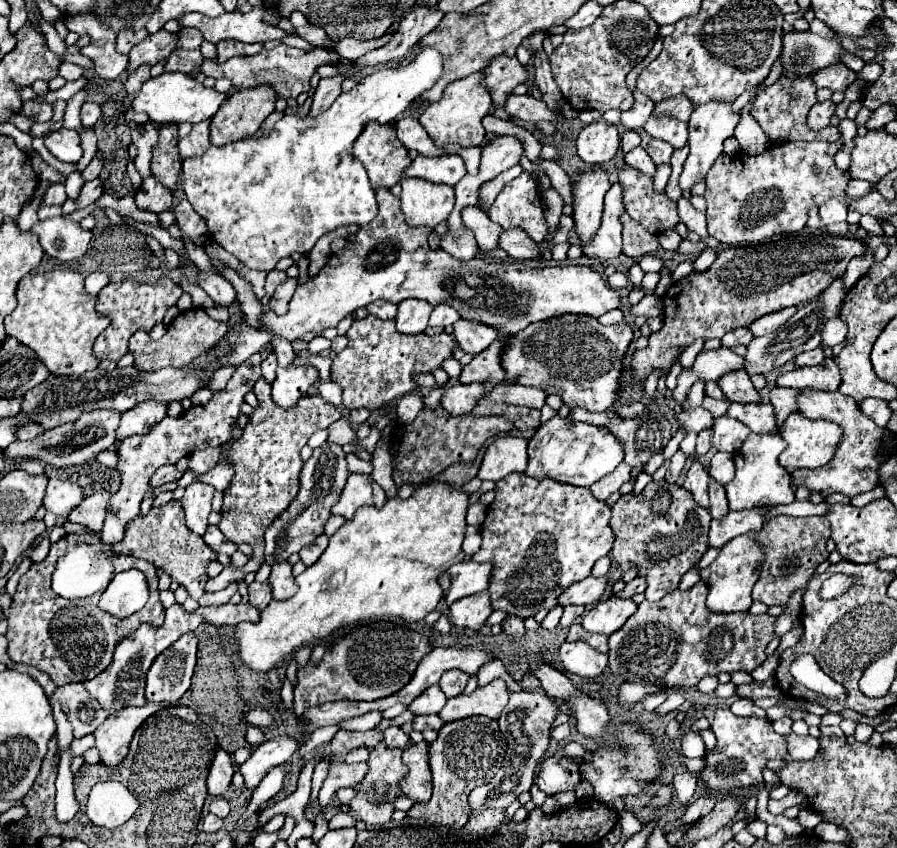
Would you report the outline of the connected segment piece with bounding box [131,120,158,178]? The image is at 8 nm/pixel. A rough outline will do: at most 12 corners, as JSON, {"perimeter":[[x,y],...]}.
{"perimeter":[[153,122],[144,124],[144,136],[133,128],[137,146],[135,168],[143,178],[149,176],[149,160],[158,131]]}

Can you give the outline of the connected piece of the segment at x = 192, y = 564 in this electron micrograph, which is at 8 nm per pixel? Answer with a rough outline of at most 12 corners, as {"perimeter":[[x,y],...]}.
{"perimeter":[[175,500],[127,522],[115,552],[201,598],[215,552]]}

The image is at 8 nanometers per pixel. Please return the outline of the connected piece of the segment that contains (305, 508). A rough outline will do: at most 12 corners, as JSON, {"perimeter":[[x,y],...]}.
{"perimeter":[[339,444],[303,464],[289,508],[265,530],[265,560],[309,546],[347,480]]}

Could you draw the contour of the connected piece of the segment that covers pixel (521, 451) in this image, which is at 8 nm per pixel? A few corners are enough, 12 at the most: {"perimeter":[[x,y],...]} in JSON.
{"perimeter":[[501,436],[485,450],[479,478],[527,470],[527,440]]}

